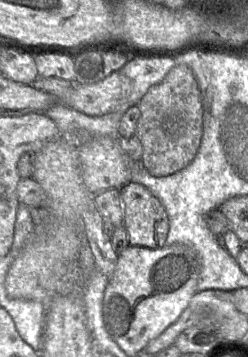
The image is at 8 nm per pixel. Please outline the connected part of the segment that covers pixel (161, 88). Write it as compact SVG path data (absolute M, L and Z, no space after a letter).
M179 64L173 67L162 82L152 86L141 98L137 107L140 110L140 118L134 136L136 136L143 148L141 164L155 177L172 175L186 166L195 158L203 135L203 106L198 82L192 70Z

